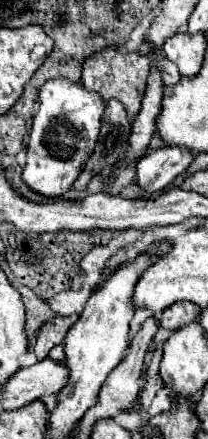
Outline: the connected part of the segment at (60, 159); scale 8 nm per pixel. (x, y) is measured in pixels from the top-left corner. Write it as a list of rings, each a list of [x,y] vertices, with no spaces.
[[[52,79],[44,83],[44,87],[40,87],[38,99],[40,107],[30,131],[28,159],[22,171],[22,181],[34,193],[54,199],[72,187],[90,153],[94,151],[94,143],[100,133],[100,117],[106,103],[98,93],[86,91],[80,83],[68,83],[68,79]]]

